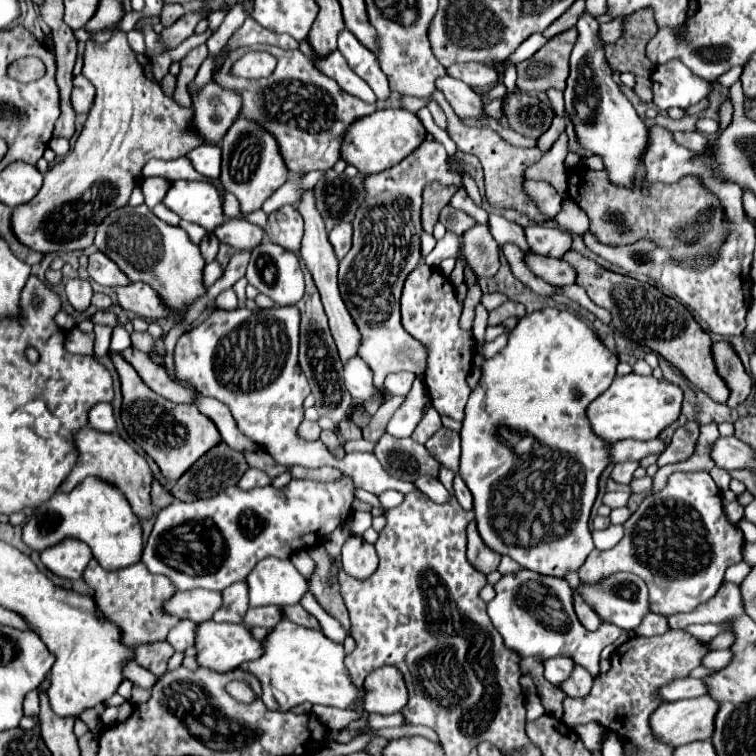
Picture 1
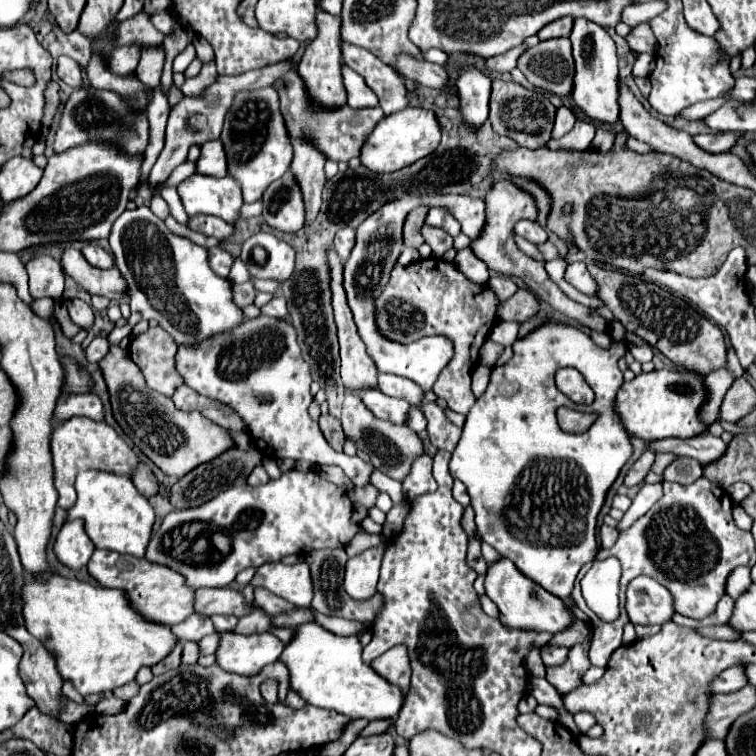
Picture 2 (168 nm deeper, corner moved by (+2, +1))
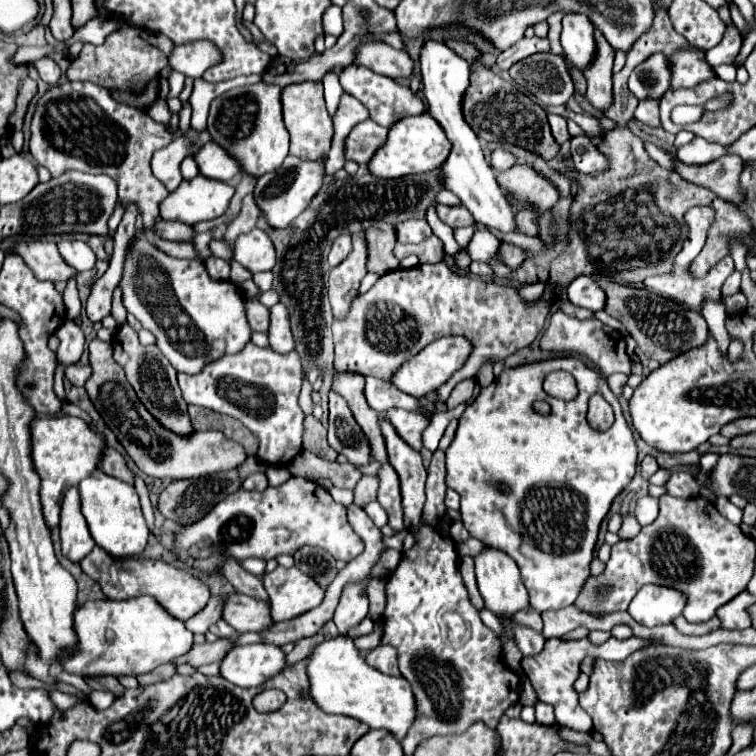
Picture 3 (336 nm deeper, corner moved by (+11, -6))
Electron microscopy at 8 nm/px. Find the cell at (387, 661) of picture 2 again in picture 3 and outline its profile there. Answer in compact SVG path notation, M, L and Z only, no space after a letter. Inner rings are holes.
M378 646L366 654L366 662L376 666L380 672L388 672L390 676L400 676L398 672L398 652L394 646Z

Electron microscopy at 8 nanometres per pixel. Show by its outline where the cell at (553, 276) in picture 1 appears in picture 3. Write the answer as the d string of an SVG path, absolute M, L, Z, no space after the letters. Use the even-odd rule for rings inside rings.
M578 276L566 290L568 294L568 300L574 304L574 306L582 306L582 308L588 308L592 312L598 312L598 310L604 310L604 304L606 304L606 294L604 290L596 284L594 278L590 276Z

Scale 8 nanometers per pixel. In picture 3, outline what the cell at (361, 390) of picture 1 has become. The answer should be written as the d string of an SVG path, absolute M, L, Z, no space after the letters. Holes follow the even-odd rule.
M390 408L386 412L386 418L392 422L400 438L410 444L414 450L422 450L422 432L430 424L430 420L424 420L418 412L408 412L402 408Z

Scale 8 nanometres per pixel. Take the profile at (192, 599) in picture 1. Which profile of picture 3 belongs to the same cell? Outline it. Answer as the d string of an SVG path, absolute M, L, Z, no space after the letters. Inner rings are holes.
M244 594L230 596L224 608L224 620L236 628L236 632L262 632L274 624L270 604Z

